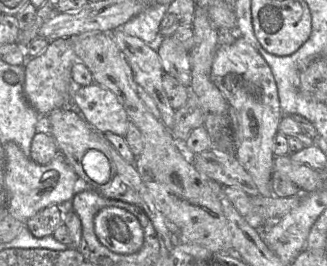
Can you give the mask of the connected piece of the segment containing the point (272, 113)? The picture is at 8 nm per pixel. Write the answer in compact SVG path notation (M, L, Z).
M242 37L230 46L219 46L211 71L213 83L236 110L234 154L254 179L260 196L270 196L274 172L274 138L283 116L272 70L259 51Z

